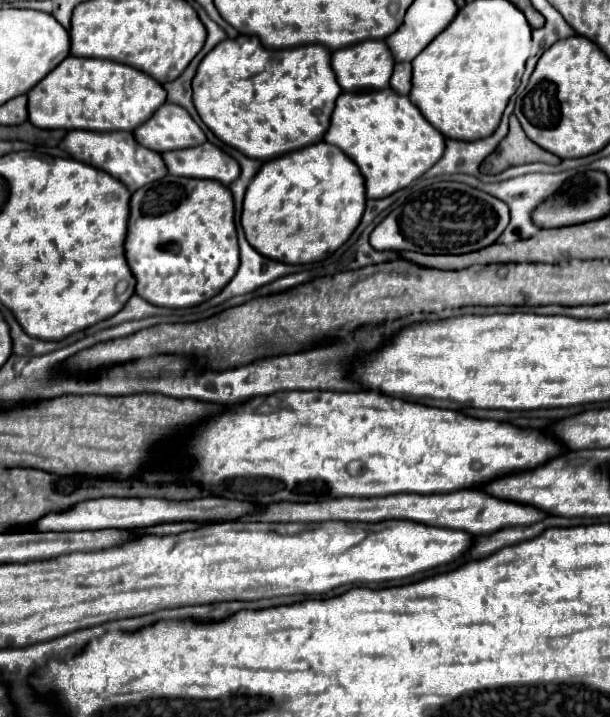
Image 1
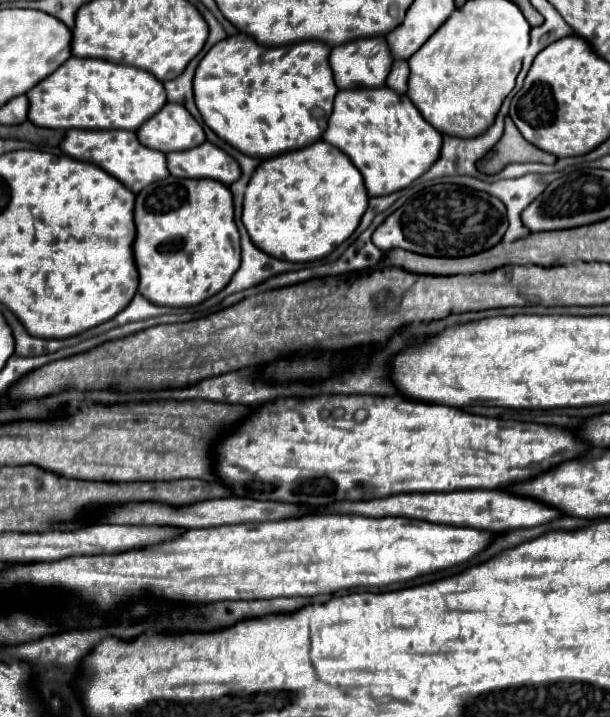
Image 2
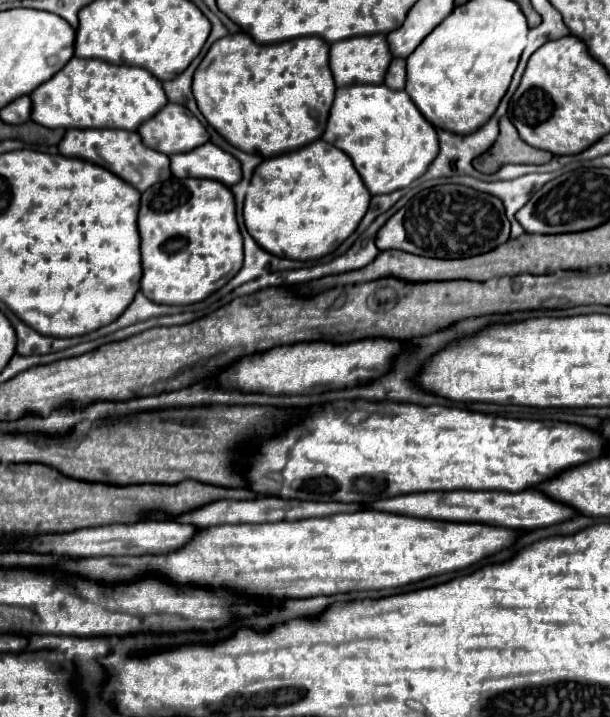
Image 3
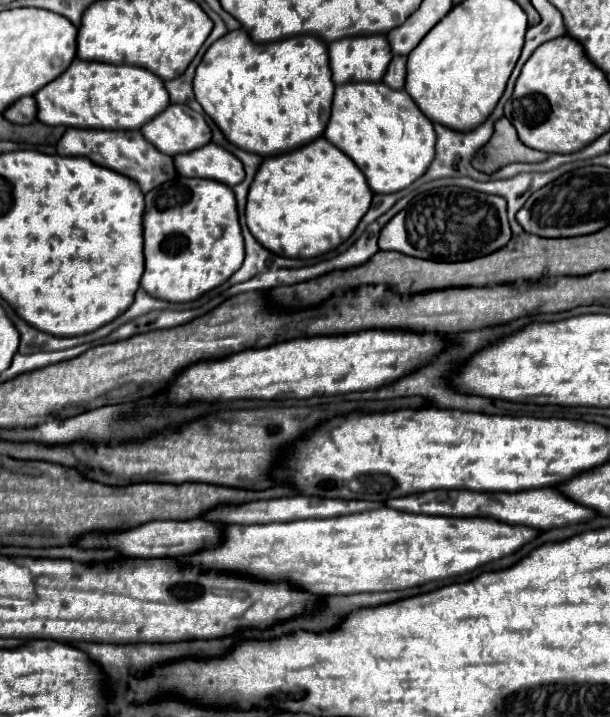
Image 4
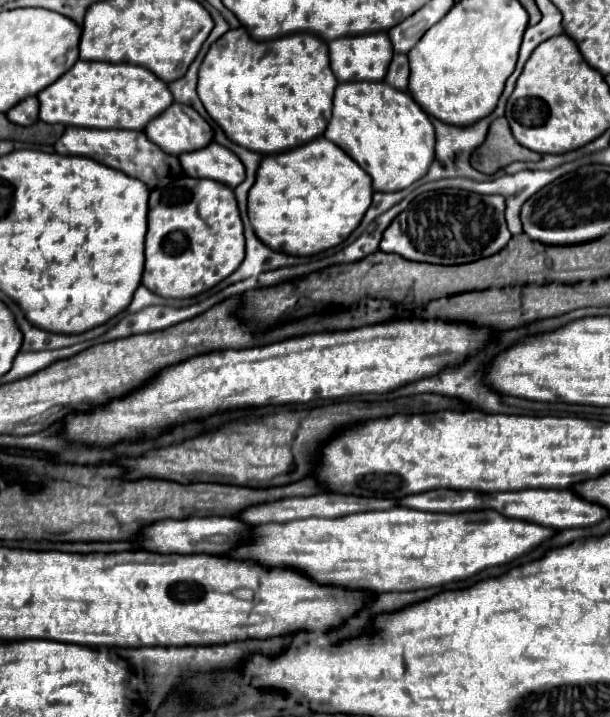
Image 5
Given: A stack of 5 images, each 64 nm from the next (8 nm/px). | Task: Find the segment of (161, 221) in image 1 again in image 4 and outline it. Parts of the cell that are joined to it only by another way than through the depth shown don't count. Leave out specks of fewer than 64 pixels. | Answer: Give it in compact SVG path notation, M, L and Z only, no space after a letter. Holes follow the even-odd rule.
M182 178L152 188L146 194L144 228L144 276L142 288L152 298L166 302L192 302L224 284L244 262L244 238L240 232L232 188L216 180Z

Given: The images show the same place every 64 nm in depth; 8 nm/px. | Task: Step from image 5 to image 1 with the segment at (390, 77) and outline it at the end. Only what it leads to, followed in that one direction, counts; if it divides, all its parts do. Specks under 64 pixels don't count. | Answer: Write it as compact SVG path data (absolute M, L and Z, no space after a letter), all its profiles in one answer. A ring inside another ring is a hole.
M404 62L404 64L396 64L394 66L394 74L390 78L390 86L400 92L400 94L408 94L412 88L412 64Z

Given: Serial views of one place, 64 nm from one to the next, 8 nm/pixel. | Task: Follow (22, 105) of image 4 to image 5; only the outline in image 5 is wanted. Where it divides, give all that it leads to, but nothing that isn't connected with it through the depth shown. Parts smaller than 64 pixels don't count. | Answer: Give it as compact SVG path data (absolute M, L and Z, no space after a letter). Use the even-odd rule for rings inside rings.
M30 96L30 98L24 98L20 104L16 104L16 108L10 108L6 112L8 120L14 122L14 124L20 124L20 126L30 126L38 120L38 100L36 96Z

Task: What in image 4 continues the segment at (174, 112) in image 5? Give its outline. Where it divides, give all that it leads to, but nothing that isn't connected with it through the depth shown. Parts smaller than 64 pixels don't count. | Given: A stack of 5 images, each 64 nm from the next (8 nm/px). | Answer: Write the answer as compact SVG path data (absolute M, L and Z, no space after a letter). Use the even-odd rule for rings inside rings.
M170 104L140 130L152 146L168 156L202 148L212 138L206 120L184 104Z

